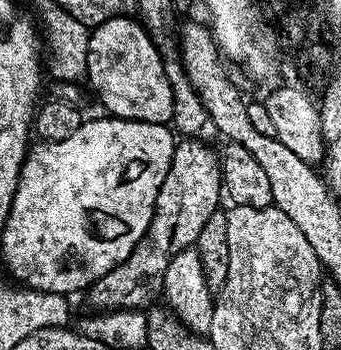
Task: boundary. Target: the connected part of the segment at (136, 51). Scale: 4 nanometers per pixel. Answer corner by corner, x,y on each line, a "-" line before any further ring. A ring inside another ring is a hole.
130,17
105,19
90,32
88,83
98,90
111,116
138,119
142,123
169,124
173,117
173,91
165,77
162,56
141,22

